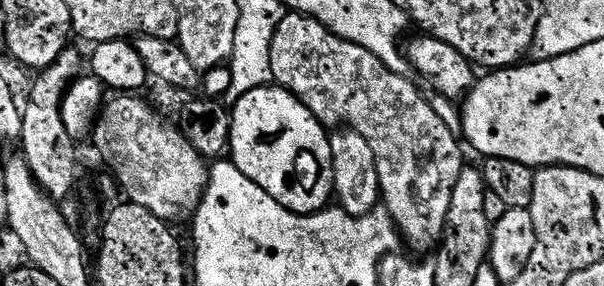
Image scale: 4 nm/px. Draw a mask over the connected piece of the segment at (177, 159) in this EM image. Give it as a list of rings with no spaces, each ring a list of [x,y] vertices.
[[[115,96],[115,99],[108,101],[102,107],[101,113],[95,123],[93,131],[93,143],[95,142],[95,150],[103,157],[103,162],[108,166],[110,173],[113,175],[116,182],[119,183],[119,189],[130,201],[135,202],[141,208],[149,208],[149,212],[153,212],[153,216],[162,218],[164,222],[174,223],[174,218],[190,219],[198,210],[199,205],[203,202],[203,194],[207,191],[207,184],[209,181],[209,162],[208,159],[203,158],[197,152],[197,148],[193,148],[193,144],[184,136],[182,129],[178,125],[170,126],[153,107],[147,102],[142,102],[139,96]]]

